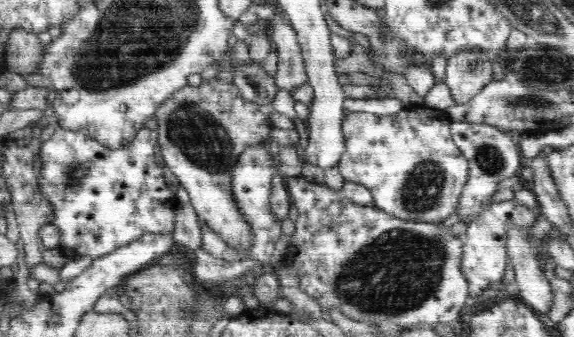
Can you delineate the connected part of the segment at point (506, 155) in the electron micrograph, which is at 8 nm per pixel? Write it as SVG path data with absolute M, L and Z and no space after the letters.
M465 121L450 122L450 127L454 144L469 164L469 178L462 191L457 210L460 221L470 226L471 222L479 217L483 208L488 208L488 200L497 191L501 180L520 176L524 161L518 152L518 139L512 133L503 132L493 125L470 124Z

